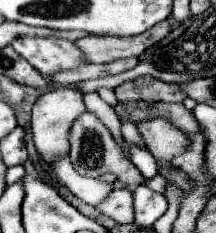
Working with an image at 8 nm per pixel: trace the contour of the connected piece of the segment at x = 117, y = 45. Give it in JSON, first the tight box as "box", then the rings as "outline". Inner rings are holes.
{"box":[76,22,170,62],"outline":[[[158,22],[152,30],[146,30],[144,34],[132,36],[132,38],[118,38],[118,36],[86,36],[76,40],[76,46],[80,46],[88,58],[88,62],[114,62],[120,58],[132,58],[140,56],[144,50],[166,38],[170,32],[168,22]]]}

